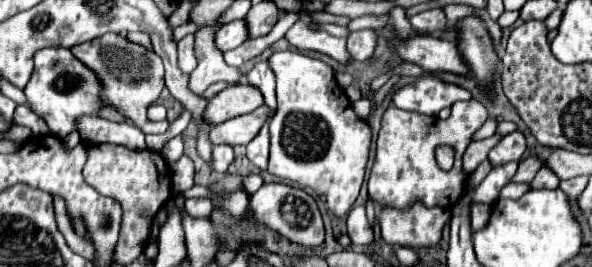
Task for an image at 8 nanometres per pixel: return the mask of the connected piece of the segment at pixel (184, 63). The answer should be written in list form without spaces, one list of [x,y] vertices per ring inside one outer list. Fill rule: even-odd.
[[[194,34],[184,36],[178,42],[178,66],[184,74],[192,74],[192,70],[196,68],[196,54],[194,54]]]

